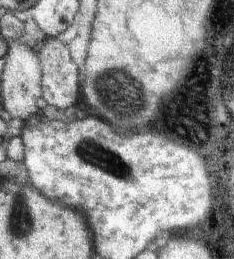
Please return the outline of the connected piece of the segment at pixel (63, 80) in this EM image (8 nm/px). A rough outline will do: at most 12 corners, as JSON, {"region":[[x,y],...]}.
{"region":[[69,44],[38,47],[44,97],[57,109],[81,99],[80,65]]}

